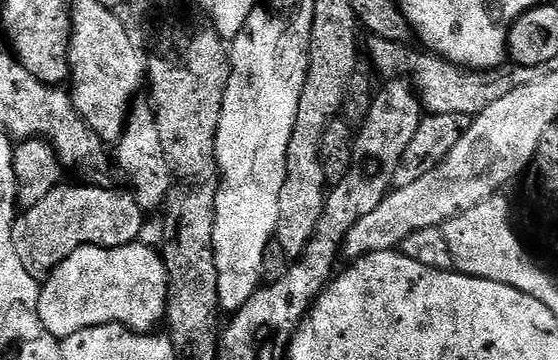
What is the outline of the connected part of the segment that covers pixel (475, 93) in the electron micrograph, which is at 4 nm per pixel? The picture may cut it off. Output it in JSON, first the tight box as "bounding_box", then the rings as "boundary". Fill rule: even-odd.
{"bounding_box":[364,36,542,118],"boundary":[[[370,36],[364,48],[370,51],[370,60],[382,78],[409,78],[418,93],[418,101],[423,109],[432,115],[458,115],[461,118],[479,116],[488,106],[494,105],[499,98],[512,94],[528,82],[536,82],[542,77],[538,66],[520,66],[513,62],[503,63],[500,68],[461,68],[429,50],[413,52],[406,44],[388,42],[388,38]]]}

